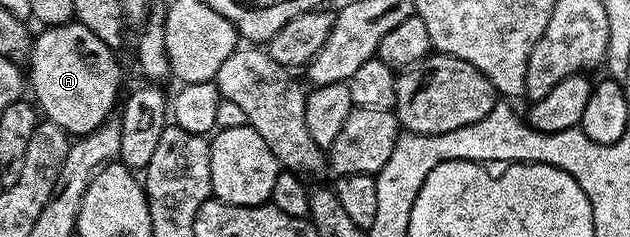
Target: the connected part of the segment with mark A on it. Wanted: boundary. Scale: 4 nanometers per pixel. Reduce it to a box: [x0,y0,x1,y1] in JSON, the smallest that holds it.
[29,22,123,138]

